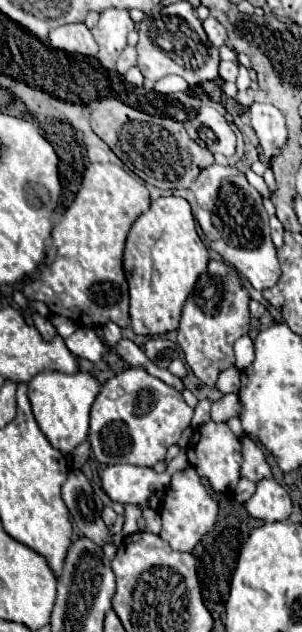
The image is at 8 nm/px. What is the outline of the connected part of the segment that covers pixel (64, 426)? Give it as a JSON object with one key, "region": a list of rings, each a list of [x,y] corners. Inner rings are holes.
{"region":[[[45,371],[45,373],[35,375],[27,385],[29,385],[29,401],[33,407],[37,425],[41,427],[47,441],[57,451],[69,453],[87,439],[89,409],[101,389],[101,385],[97,383],[97,379],[91,373],[77,371],[73,375],[67,375],[67,373],[59,373],[59,371]]]}

